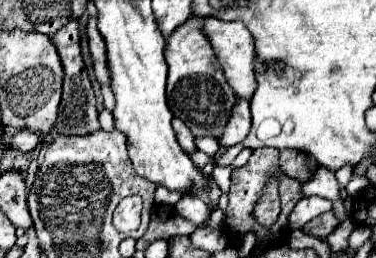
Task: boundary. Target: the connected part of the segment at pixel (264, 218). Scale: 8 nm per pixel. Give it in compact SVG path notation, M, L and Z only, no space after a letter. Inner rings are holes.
M270 181L266 185L262 197L257 201L253 215L262 225L272 225L280 211L281 204L280 197L278 197L278 187L276 187L274 181Z

